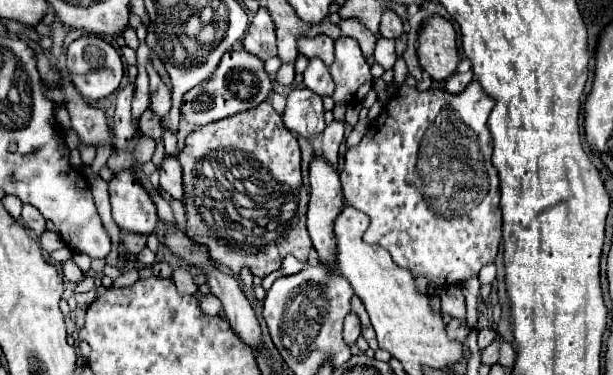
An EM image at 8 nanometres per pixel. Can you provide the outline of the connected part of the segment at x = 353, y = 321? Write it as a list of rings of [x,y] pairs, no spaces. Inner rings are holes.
[[[349,313],[349,315],[345,317],[345,323],[343,323],[343,337],[345,337],[345,343],[347,343],[347,345],[353,345],[359,335],[361,335],[359,317],[357,317],[355,313]]]

